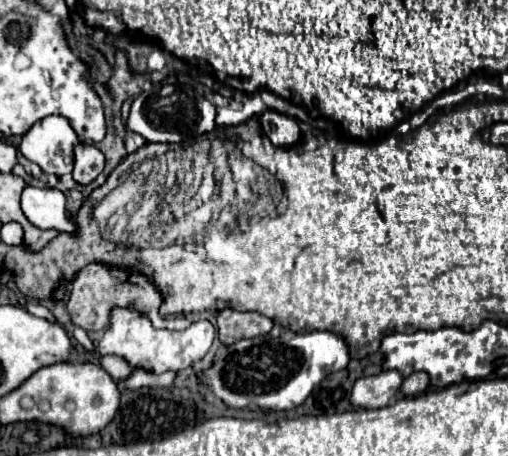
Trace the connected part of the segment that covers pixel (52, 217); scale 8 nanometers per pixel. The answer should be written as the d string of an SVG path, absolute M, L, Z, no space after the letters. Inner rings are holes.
M25 186L21 192L21 210L37 228L73 232L75 224L65 210L65 194L55 188Z

